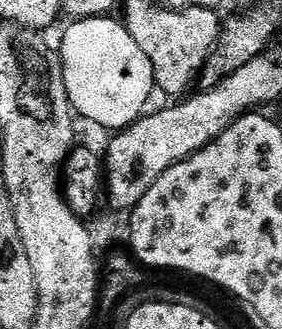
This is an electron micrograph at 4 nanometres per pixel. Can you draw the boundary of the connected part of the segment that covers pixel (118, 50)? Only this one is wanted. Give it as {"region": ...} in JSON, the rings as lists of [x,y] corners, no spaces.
{"region":[[[114,16],[84,18],[69,24],[60,45],[60,57],[71,107],[88,121],[107,126],[110,132],[125,130],[143,117],[146,101],[156,90],[148,56],[140,52],[140,44]]]}

